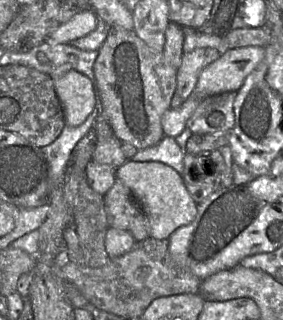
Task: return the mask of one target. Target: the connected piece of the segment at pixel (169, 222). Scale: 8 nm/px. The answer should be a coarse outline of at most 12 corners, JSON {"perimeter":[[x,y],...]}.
{"perimeter":[[157,161],[126,162],[116,179],[168,239],[197,215],[182,175]]}

